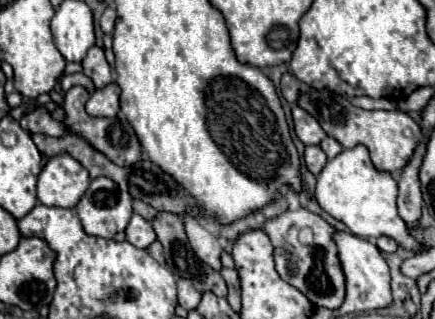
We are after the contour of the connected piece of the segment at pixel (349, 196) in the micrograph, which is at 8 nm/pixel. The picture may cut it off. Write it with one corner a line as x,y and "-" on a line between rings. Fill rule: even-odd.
357,145
353,149
343,149
337,157
329,159
325,169
317,177
315,199
323,211
331,217
343,221
353,235
365,239
377,239
381,235
393,237
397,243
407,249
417,249
419,243
409,237
405,221
401,221
397,213
397,181
387,173
379,171
371,159
365,145

